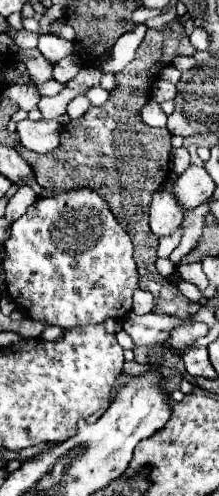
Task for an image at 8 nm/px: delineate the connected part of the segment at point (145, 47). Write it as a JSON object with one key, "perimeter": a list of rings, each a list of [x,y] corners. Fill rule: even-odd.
{"perimeter":[[[176,18],[168,30],[148,30],[144,42],[140,44],[136,58],[128,64],[128,68],[120,74],[116,74],[118,86],[110,92],[110,98],[106,100],[106,104],[102,104],[100,108],[90,108],[84,116],[68,122],[66,126],[62,126],[60,130],[60,146],[54,148],[50,154],[36,154],[26,150],[24,146],[18,146],[18,152],[22,154],[22,158],[34,168],[36,172],[36,181],[44,188],[54,188],[54,190],[70,190],[70,188],[84,188],[90,186],[94,188],[110,206],[110,210],[114,212],[116,220],[120,222],[120,226],[130,234],[132,244],[134,244],[134,260],[136,260],[136,268],[140,274],[140,288],[150,292],[156,300],[156,306],[152,312],[156,314],[168,314],[168,316],[178,316],[178,318],[186,318],[190,312],[198,312],[198,304],[190,302],[188,298],[184,298],[178,288],[164,276],[158,274],[156,270],[156,250],[158,250],[158,238],[152,234],[150,226],[148,226],[148,208],[150,208],[150,200],[152,194],[162,186],[162,182],[166,182],[166,178],[170,176],[170,138],[172,134],[168,130],[160,130],[160,128],[150,128],[140,120],[140,108],[148,102],[150,98],[150,82],[156,78],[156,72],[160,72],[168,62],[172,62],[176,56],[192,56],[196,50],[192,48],[192,44],[188,42],[188,38],[184,36],[184,26],[182,20]]]}

